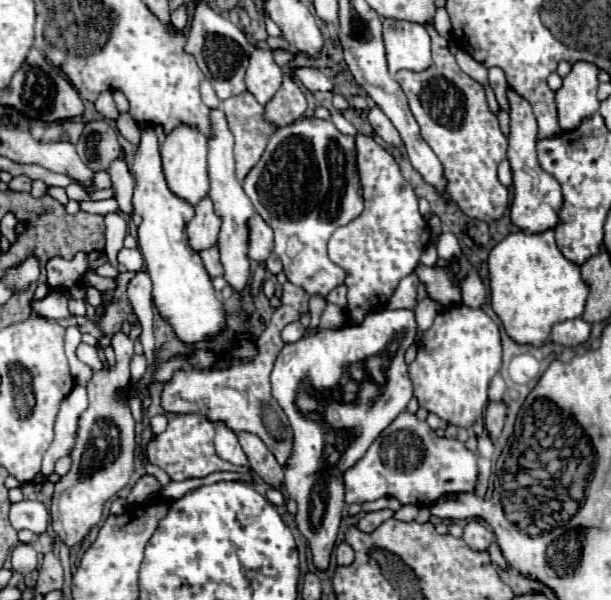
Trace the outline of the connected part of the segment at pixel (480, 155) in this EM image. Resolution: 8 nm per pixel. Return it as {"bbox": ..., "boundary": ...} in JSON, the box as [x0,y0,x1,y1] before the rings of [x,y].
{"bbox":[395,47,509,221],"boundary":[[[433,47],[433,63],[429,69],[421,73],[399,71],[395,73],[395,81],[401,85],[403,93],[409,99],[411,113],[421,127],[421,137],[429,143],[433,153],[443,163],[447,177],[447,195],[451,197],[451,201],[455,201],[459,209],[469,217],[481,221],[497,221],[509,205],[509,191],[497,179],[497,167],[507,157],[507,139],[499,129],[497,117],[487,107],[483,87],[459,69],[455,57],[445,47]]]}

